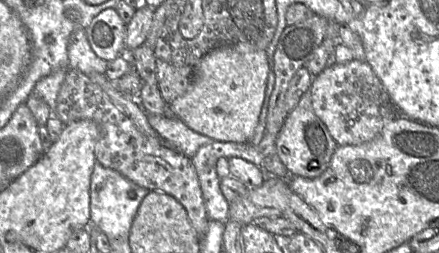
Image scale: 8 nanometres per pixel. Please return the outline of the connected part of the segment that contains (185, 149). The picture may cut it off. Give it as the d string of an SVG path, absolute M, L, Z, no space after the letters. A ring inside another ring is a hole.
M147 113L147 118L159 137L168 141L178 151L190 158L203 145L217 142L210 137L195 132L175 116Z

